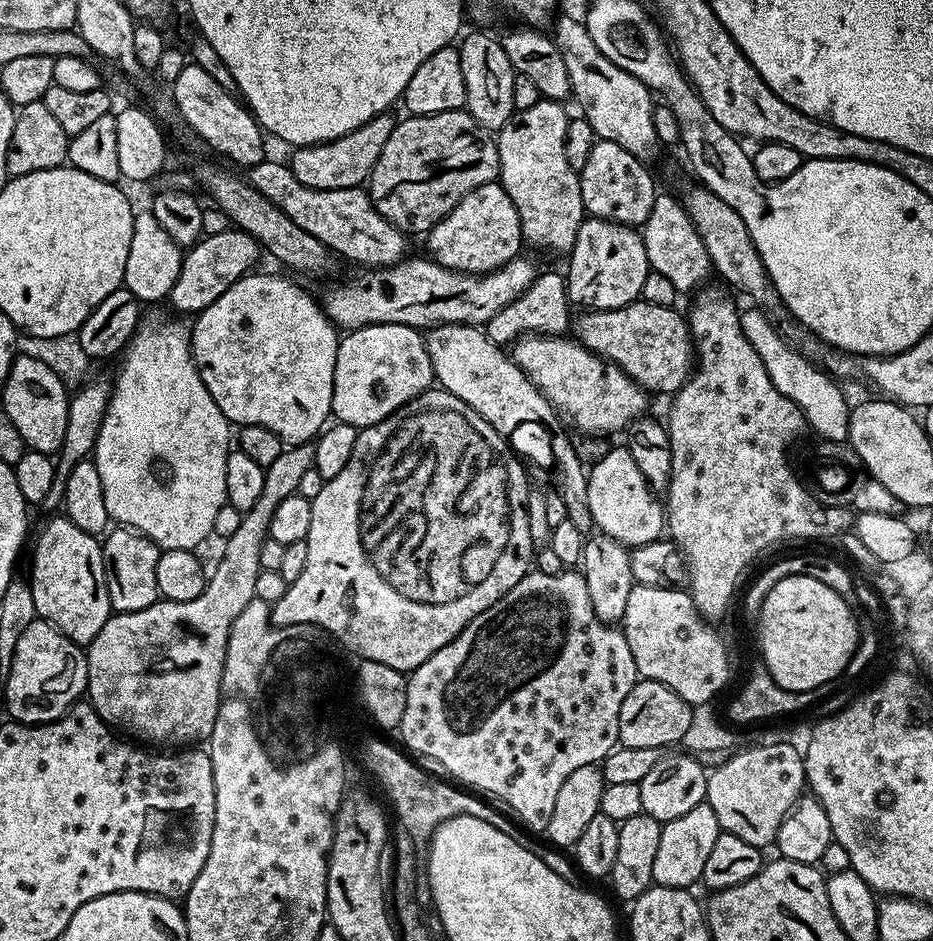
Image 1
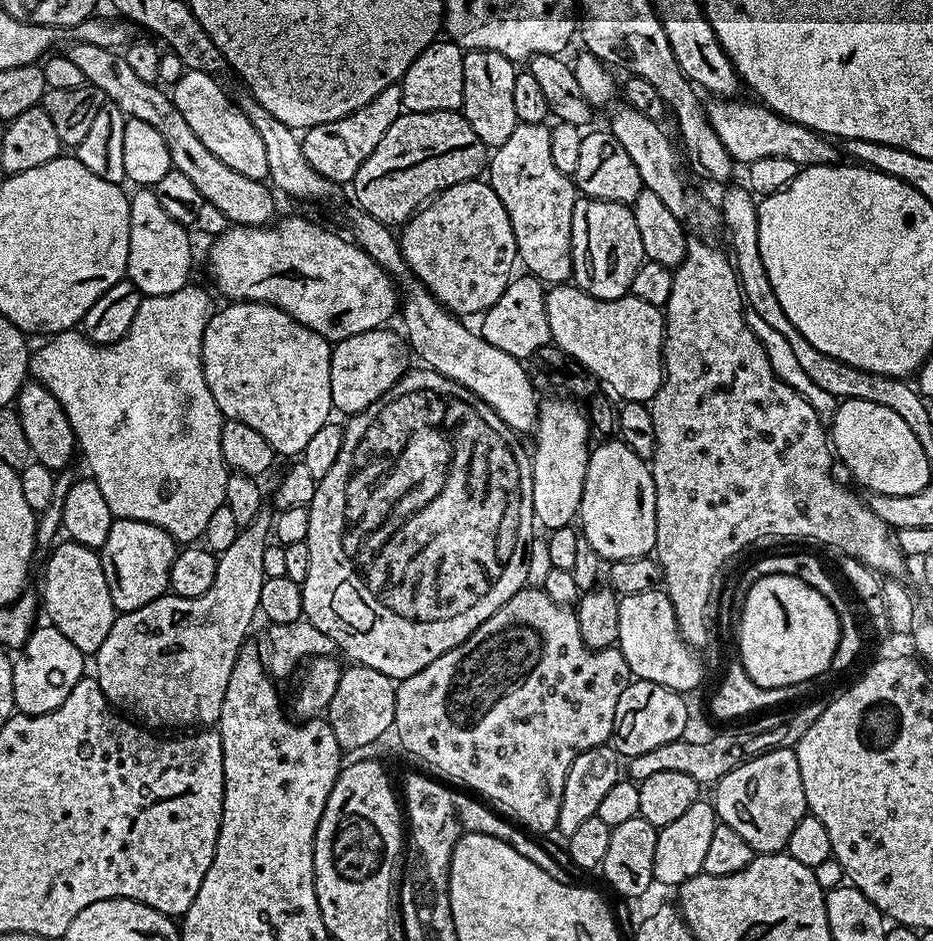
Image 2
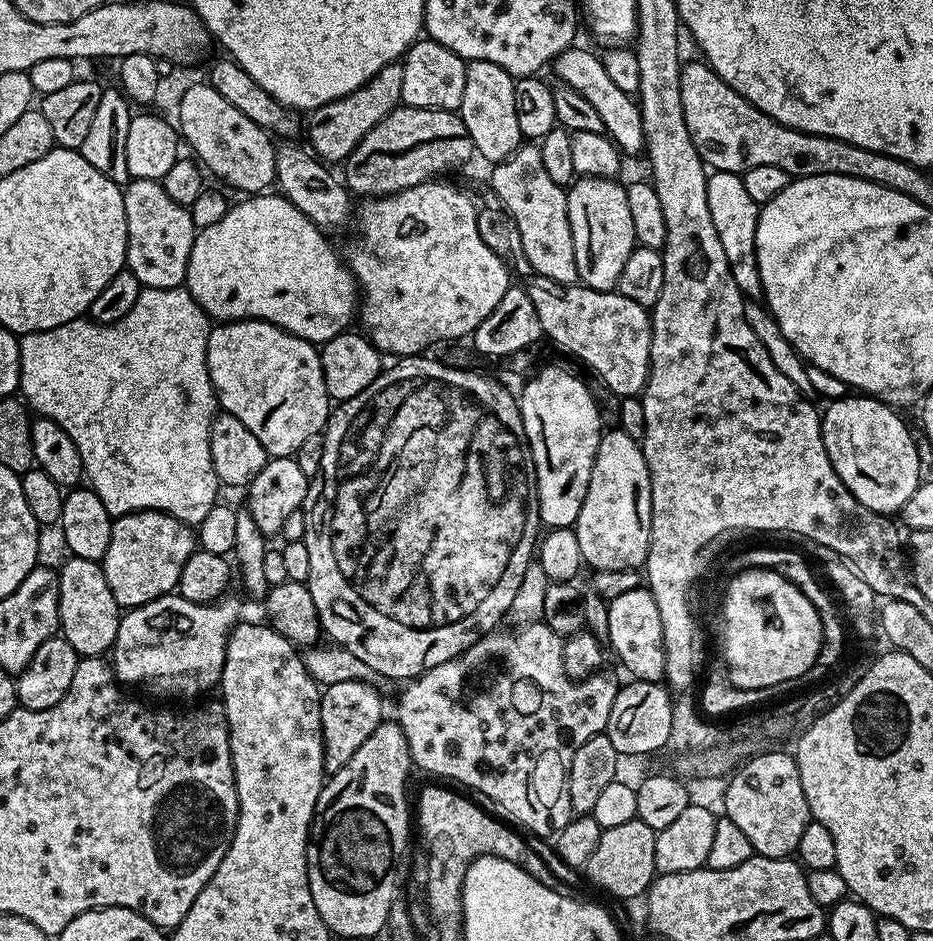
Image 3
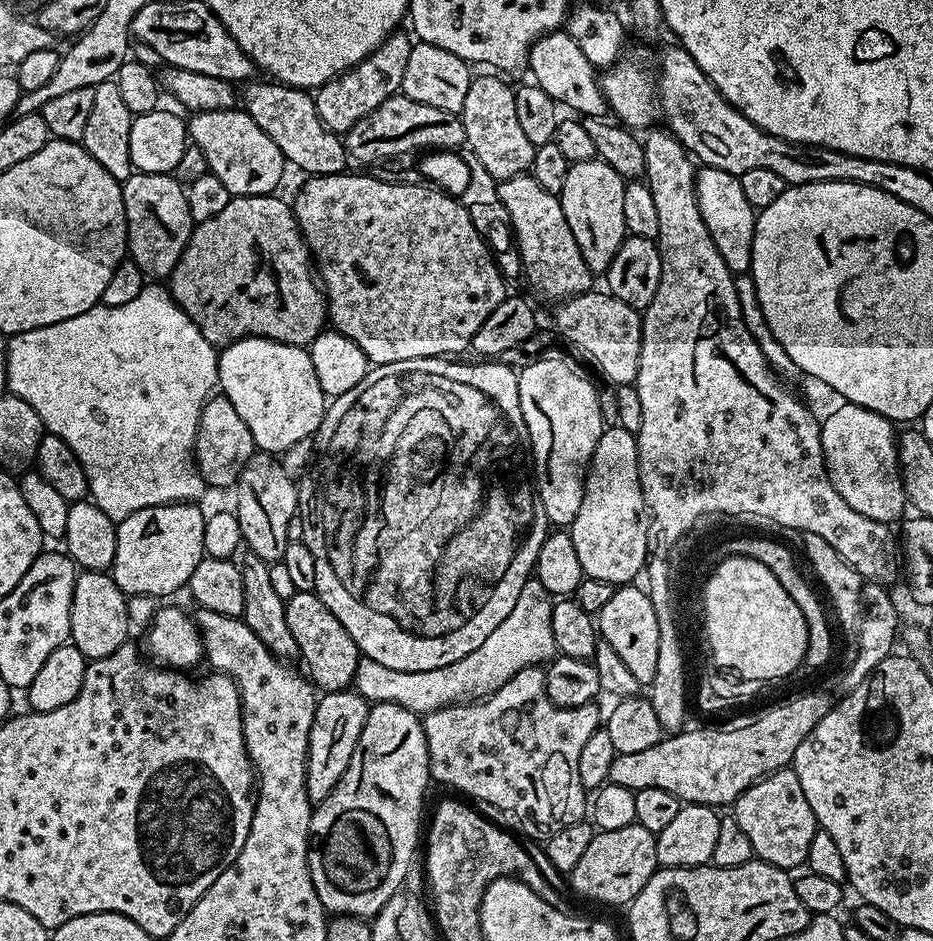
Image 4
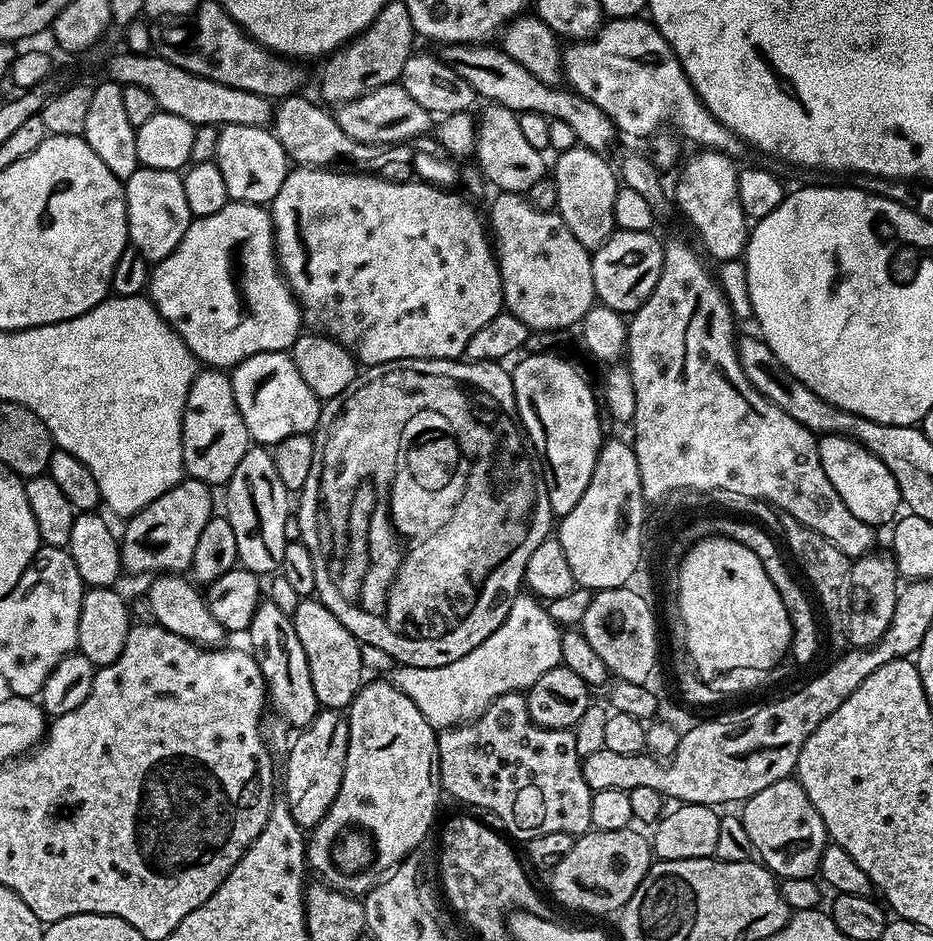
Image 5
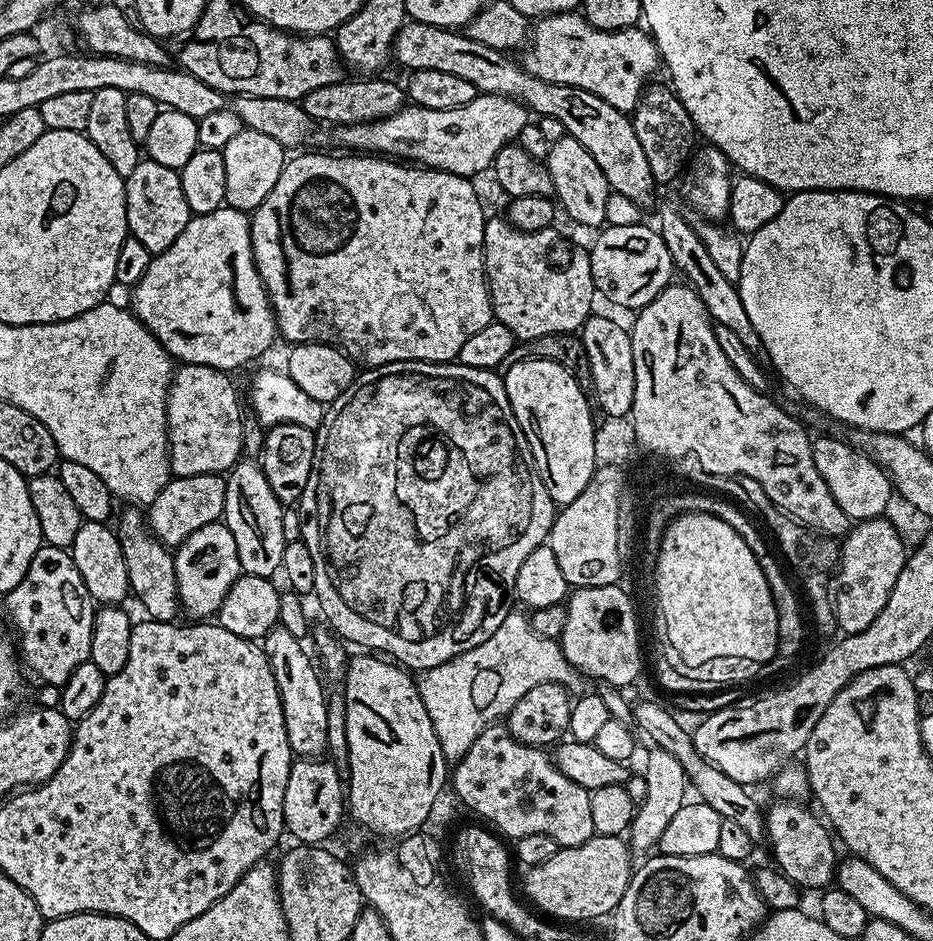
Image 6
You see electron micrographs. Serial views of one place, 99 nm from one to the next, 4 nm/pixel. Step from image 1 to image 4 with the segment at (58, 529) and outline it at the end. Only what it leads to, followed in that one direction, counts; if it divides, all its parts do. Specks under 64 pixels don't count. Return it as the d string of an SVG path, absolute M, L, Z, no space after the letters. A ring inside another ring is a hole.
M81 571L77 575L70 602L70 642L82 650L85 661L106 658L129 639L128 604L129 597L113 582L108 572Z

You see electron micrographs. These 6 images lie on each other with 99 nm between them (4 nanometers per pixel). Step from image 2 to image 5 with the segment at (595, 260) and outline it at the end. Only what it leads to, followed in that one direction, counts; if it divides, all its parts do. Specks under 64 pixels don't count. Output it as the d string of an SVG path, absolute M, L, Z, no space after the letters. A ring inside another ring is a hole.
M577 146L559 153L554 160L554 179L558 186L558 202L555 211L570 226L574 238L582 242L582 246L595 250L605 244L616 228L614 222L614 198L618 187L618 176L603 160L599 151L592 151L583 146Z

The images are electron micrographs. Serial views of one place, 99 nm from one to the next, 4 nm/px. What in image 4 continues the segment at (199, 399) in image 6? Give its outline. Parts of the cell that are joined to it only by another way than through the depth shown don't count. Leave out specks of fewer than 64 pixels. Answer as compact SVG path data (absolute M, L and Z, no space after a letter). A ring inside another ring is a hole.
M216 394L207 400L200 415L196 435L196 464L199 466L205 485L209 489L228 487L231 489L244 472L244 465L252 459L256 451L257 447L250 434L250 426L242 422L238 410L230 406L226 397Z

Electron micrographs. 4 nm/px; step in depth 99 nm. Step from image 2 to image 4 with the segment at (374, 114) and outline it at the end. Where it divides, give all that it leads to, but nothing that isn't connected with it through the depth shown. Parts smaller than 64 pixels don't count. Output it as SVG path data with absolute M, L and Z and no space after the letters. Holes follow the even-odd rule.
M392 32L362 62L341 72L335 80L328 80L322 87L315 89L314 99L318 118L322 118L322 122L331 132L347 134L354 122L366 118L366 114L378 110L378 106L382 106L386 98L400 92L402 77L406 74L406 62L410 59L410 50L414 43L413 37L405 32Z

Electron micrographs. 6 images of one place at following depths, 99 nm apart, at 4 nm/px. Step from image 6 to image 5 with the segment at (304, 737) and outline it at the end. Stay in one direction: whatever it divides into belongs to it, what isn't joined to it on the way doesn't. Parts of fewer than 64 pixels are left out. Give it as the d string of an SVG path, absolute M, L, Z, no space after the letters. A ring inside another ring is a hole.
M265 599L256 607L254 618L250 622L246 639L249 640L250 651L256 657L258 666L262 670L262 678L266 685L266 696L274 707L280 711L280 716L288 724L293 724L293 729L299 730L308 727L309 722L316 717L318 705L316 702L313 683L310 680L310 665L306 658L306 653L302 650L302 643L298 640L297 631L292 625L292 617L287 612L278 610L274 602Z

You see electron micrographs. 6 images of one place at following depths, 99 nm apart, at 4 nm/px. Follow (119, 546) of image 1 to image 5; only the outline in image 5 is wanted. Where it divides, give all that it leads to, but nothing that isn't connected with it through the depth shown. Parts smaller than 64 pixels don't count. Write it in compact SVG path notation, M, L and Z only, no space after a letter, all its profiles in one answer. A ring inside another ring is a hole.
M185 478L178 486L166 490L162 498L154 498L150 506L138 510L132 516L127 517L124 528L124 536L119 537L120 541L120 563L123 571L128 572L148 572L147 574L184 574L192 567L194 558L194 546L198 546L198 538L202 535L202 530L206 530L206 522L212 519L214 509L212 509L212 492L209 485L200 480Z

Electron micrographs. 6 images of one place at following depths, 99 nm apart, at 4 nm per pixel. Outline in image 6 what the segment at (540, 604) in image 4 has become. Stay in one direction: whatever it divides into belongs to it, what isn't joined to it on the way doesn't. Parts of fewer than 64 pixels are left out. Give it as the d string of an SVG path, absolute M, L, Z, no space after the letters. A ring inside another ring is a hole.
M509 611L502 626L498 626L486 642L474 646L474 650L466 650L445 664L419 673L416 689L420 691L426 714L430 714L444 759L449 762L464 757L482 730L507 717L526 690L534 690L534 686L542 686L542 682L573 686L582 680L581 673L566 662L559 643L542 638L542 634L532 629L531 619L523 611L516 611Z

